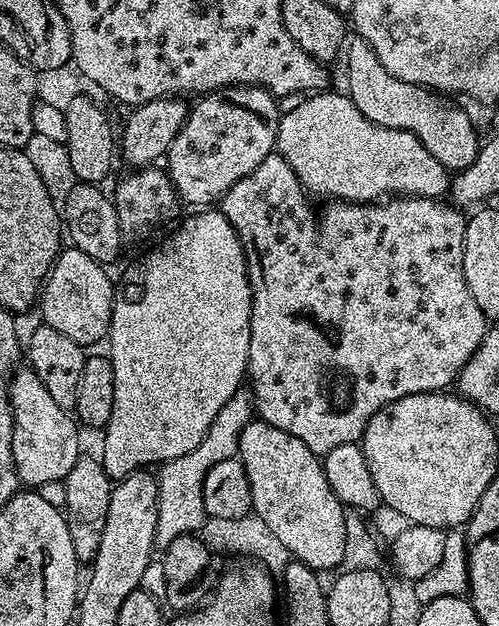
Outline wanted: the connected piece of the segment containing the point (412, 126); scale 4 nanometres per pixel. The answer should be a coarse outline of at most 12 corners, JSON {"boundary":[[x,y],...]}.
{"boundary":[[346,46],[347,93],[374,125],[412,133],[447,171],[475,161],[468,113]]}

